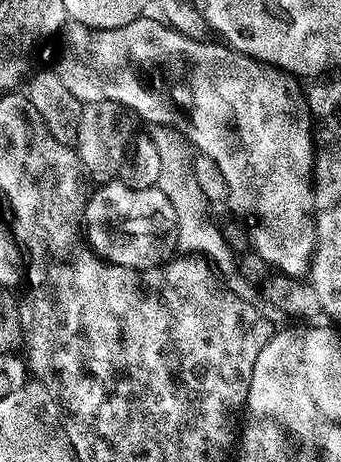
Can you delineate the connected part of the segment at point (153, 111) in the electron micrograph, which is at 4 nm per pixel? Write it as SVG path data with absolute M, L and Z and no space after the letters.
M142 16L117 28L102 30L75 21L68 25L55 71L71 96L83 104L109 98L126 111L134 110L149 124L172 126L179 131L196 153L211 156L218 165L227 183L226 205L243 218L256 218L251 228L254 252L280 273L293 277L306 275L312 261L315 218L313 189L307 179L311 156L299 122L298 83L284 70L239 53L224 43L185 38L157 16Z

